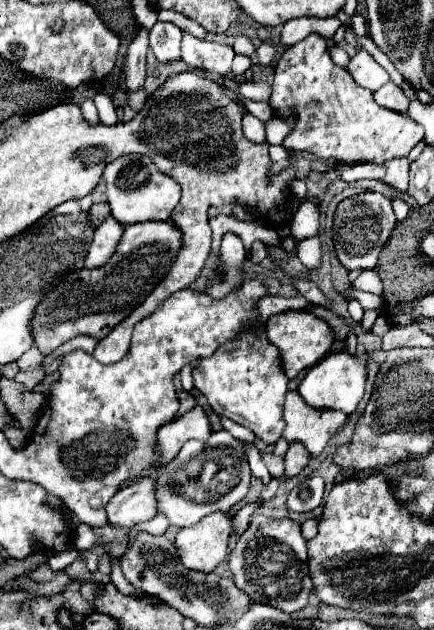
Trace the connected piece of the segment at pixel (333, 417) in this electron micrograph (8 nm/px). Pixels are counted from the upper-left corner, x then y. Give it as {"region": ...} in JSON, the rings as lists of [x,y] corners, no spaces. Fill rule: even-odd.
{"region":[[[287,391],[283,419],[287,423],[283,437],[287,441],[301,441],[315,457],[323,451],[331,435],[347,421],[347,415],[337,413],[335,409],[313,409],[311,405],[305,405],[299,391]]]}

